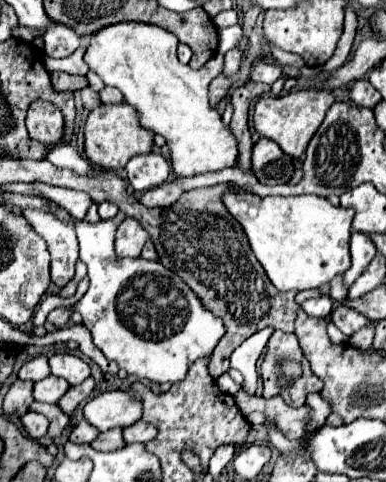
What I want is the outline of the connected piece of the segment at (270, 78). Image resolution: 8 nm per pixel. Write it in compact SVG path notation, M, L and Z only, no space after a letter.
M253 65L251 71L249 71L249 79L253 83L267 83L267 85L273 85L281 75L277 75L277 67L273 65Z

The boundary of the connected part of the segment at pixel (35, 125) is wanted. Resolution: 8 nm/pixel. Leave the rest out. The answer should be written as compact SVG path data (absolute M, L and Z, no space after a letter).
M37 99L27 111L27 133L43 145L55 145L65 135L63 113L49 101Z

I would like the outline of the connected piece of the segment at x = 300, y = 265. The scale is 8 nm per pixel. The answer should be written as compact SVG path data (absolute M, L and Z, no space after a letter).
M237 191L221 195L227 211L243 227L251 251L263 265L269 281L281 291L305 291L327 285L337 273L351 267L349 237L355 211L331 205L319 195L259 197Z

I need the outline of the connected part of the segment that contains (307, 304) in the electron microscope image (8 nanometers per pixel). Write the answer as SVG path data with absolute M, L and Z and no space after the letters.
M321 295L321 297L313 297L313 299L307 299L303 301L303 311L307 315L313 315L313 317L319 317L319 319L327 319L333 311L333 301L329 295Z

